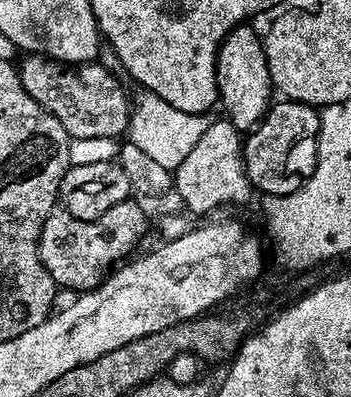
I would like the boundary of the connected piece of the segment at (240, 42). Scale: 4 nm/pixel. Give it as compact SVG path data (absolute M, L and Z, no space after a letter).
M252 26L232 28L228 37L220 43L216 55L216 91L223 115L242 134L247 134L264 119L274 100L270 70L264 53L261 33Z

